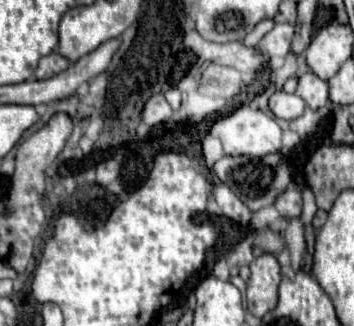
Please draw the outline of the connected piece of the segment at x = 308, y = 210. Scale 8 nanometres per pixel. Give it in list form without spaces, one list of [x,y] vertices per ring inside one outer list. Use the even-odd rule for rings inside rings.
[[[303,186],[303,214],[301,214],[301,222],[303,222],[305,226],[311,224],[315,212],[317,212],[317,206],[315,206],[313,190],[311,190],[309,186]]]

